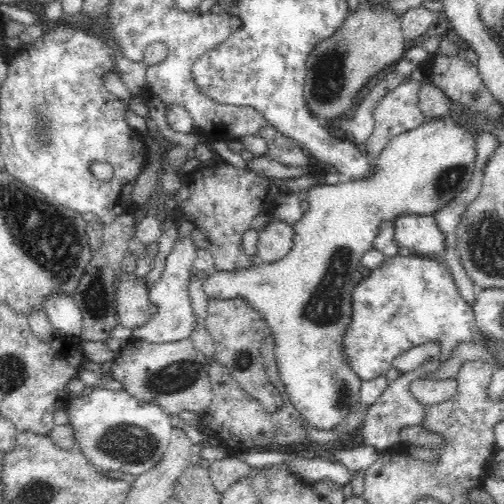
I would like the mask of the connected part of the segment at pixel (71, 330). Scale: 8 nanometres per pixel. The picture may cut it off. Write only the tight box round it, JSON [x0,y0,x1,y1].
[44,295,82,339]

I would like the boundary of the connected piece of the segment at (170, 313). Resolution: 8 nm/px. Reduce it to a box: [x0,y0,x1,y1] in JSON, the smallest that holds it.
[131,238,197,344]

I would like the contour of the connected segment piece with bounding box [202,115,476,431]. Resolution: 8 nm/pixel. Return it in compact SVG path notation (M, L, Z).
M450 115L444 118L432 119L425 121L424 124L403 132L398 136L395 136L380 152L380 156L372 158L372 176L368 178L362 178L362 180L348 180L341 181L338 184L322 184L311 186L307 190L307 201L309 207L304 212L302 218L293 224L294 227L294 245L292 250L286 254L282 260L277 260L273 263L262 263L261 265L254 265L252 268L244 268L242 270L230 270L230 271L214 271L209 273L207 278L203 280L202 286L206 297L208 299L230 300L234 298L244 298L248 301L248 304L252 306L260 315L266 320L268 329L270 329L272 336L274 336L274 354L276 356L276 365L278 365L278 373L280 373L280 381L284 385L289 401L294 405L297 412L301 414L310 425L318 428L319 430L335 430L335 426L347 416L351 408L361 402L360 400L360 386L362 380L357 376L349 364L348 356L345 352L343 344L345 335L347 334L349 325L353 320L353 305L352 305L352 288L355 284L352 282L352 274L359 270L361 264L362 255L373 248L374 239L378 236L378 231L382 223L386 221L396 220L400 215L405 214L420 214L420 215L432 215L439 208L442 208L445 204L448 204L456 194L463 191L470 178L472 178L472 172L474 172L474 164L476 162L476 139L474 139L474 132L470 131L466 124L458 124L454 118Z

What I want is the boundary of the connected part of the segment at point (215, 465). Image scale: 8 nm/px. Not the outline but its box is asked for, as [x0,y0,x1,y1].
[208,453,253,494]

